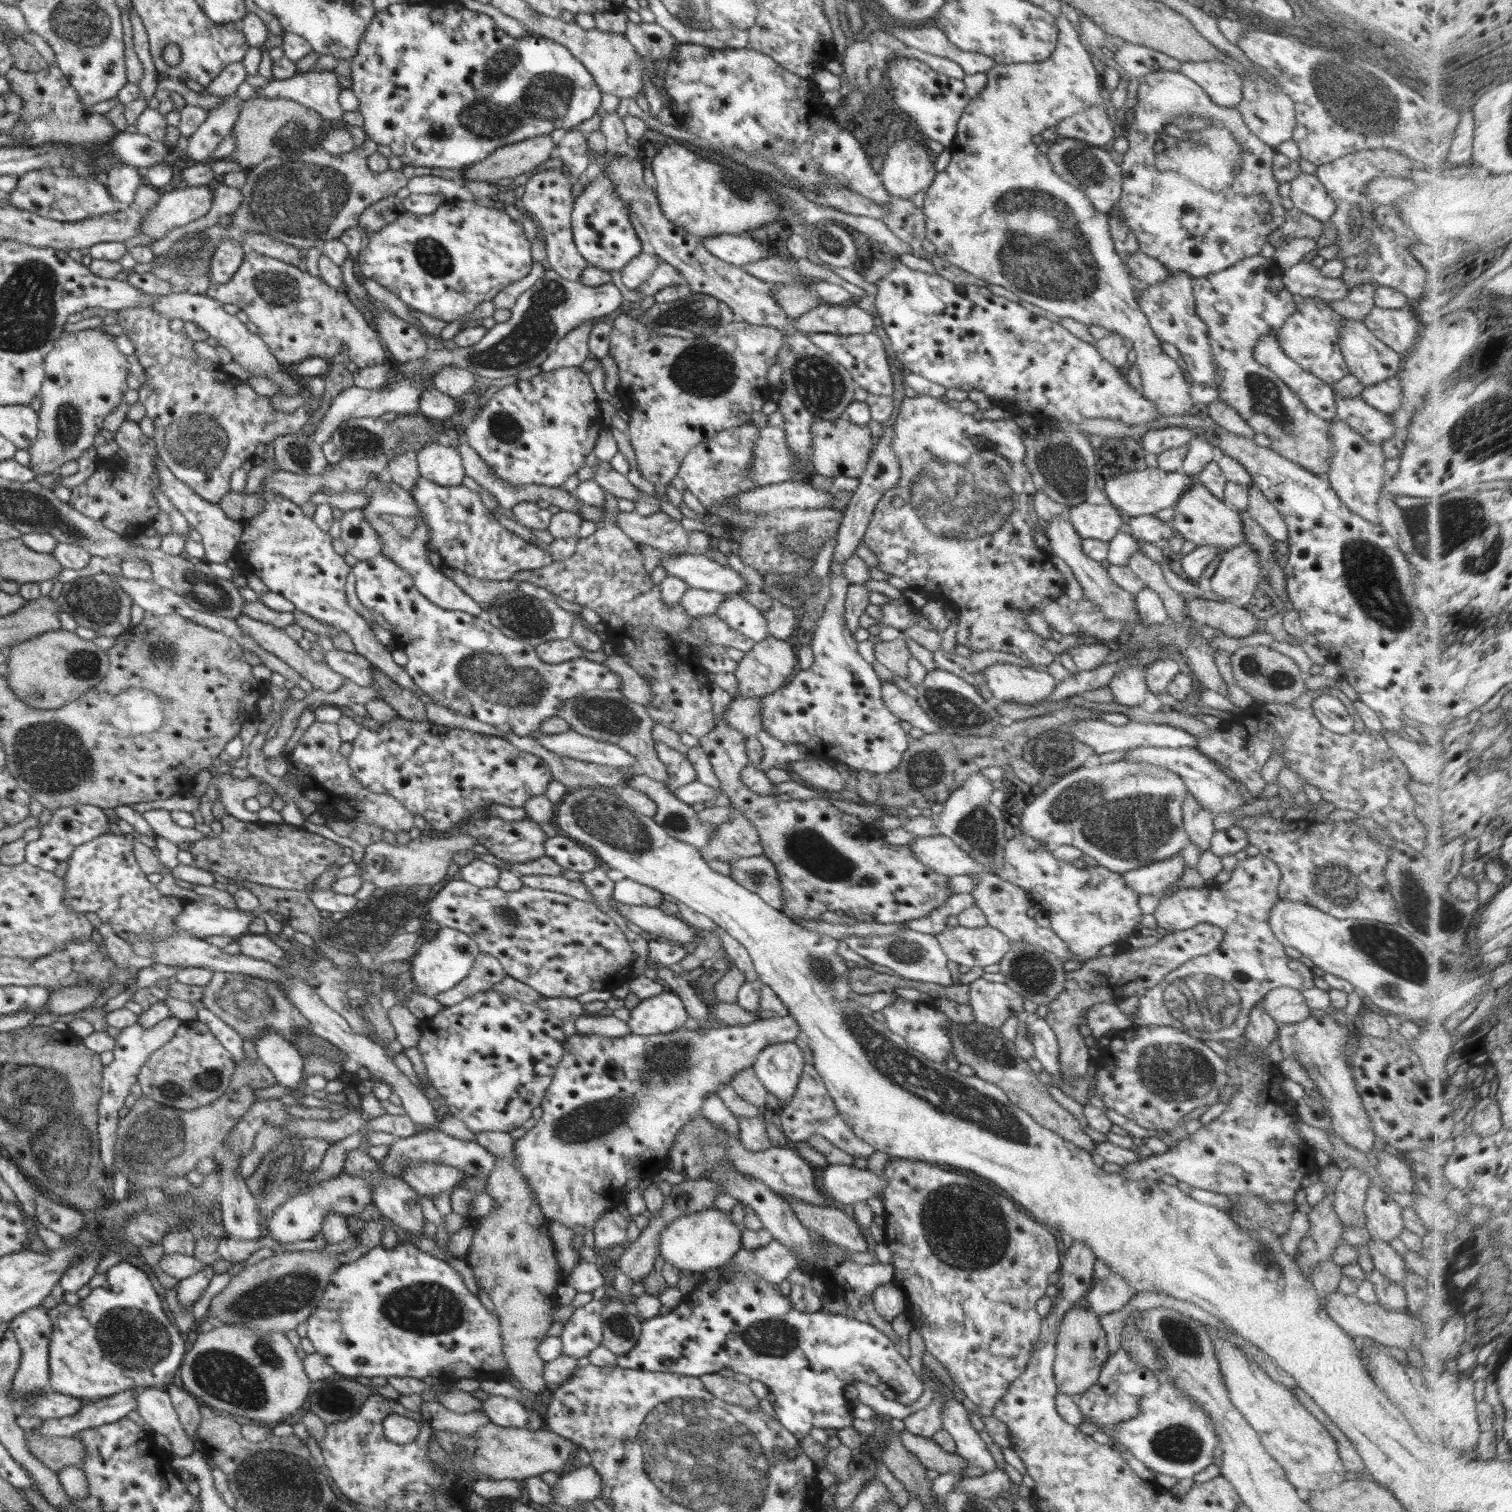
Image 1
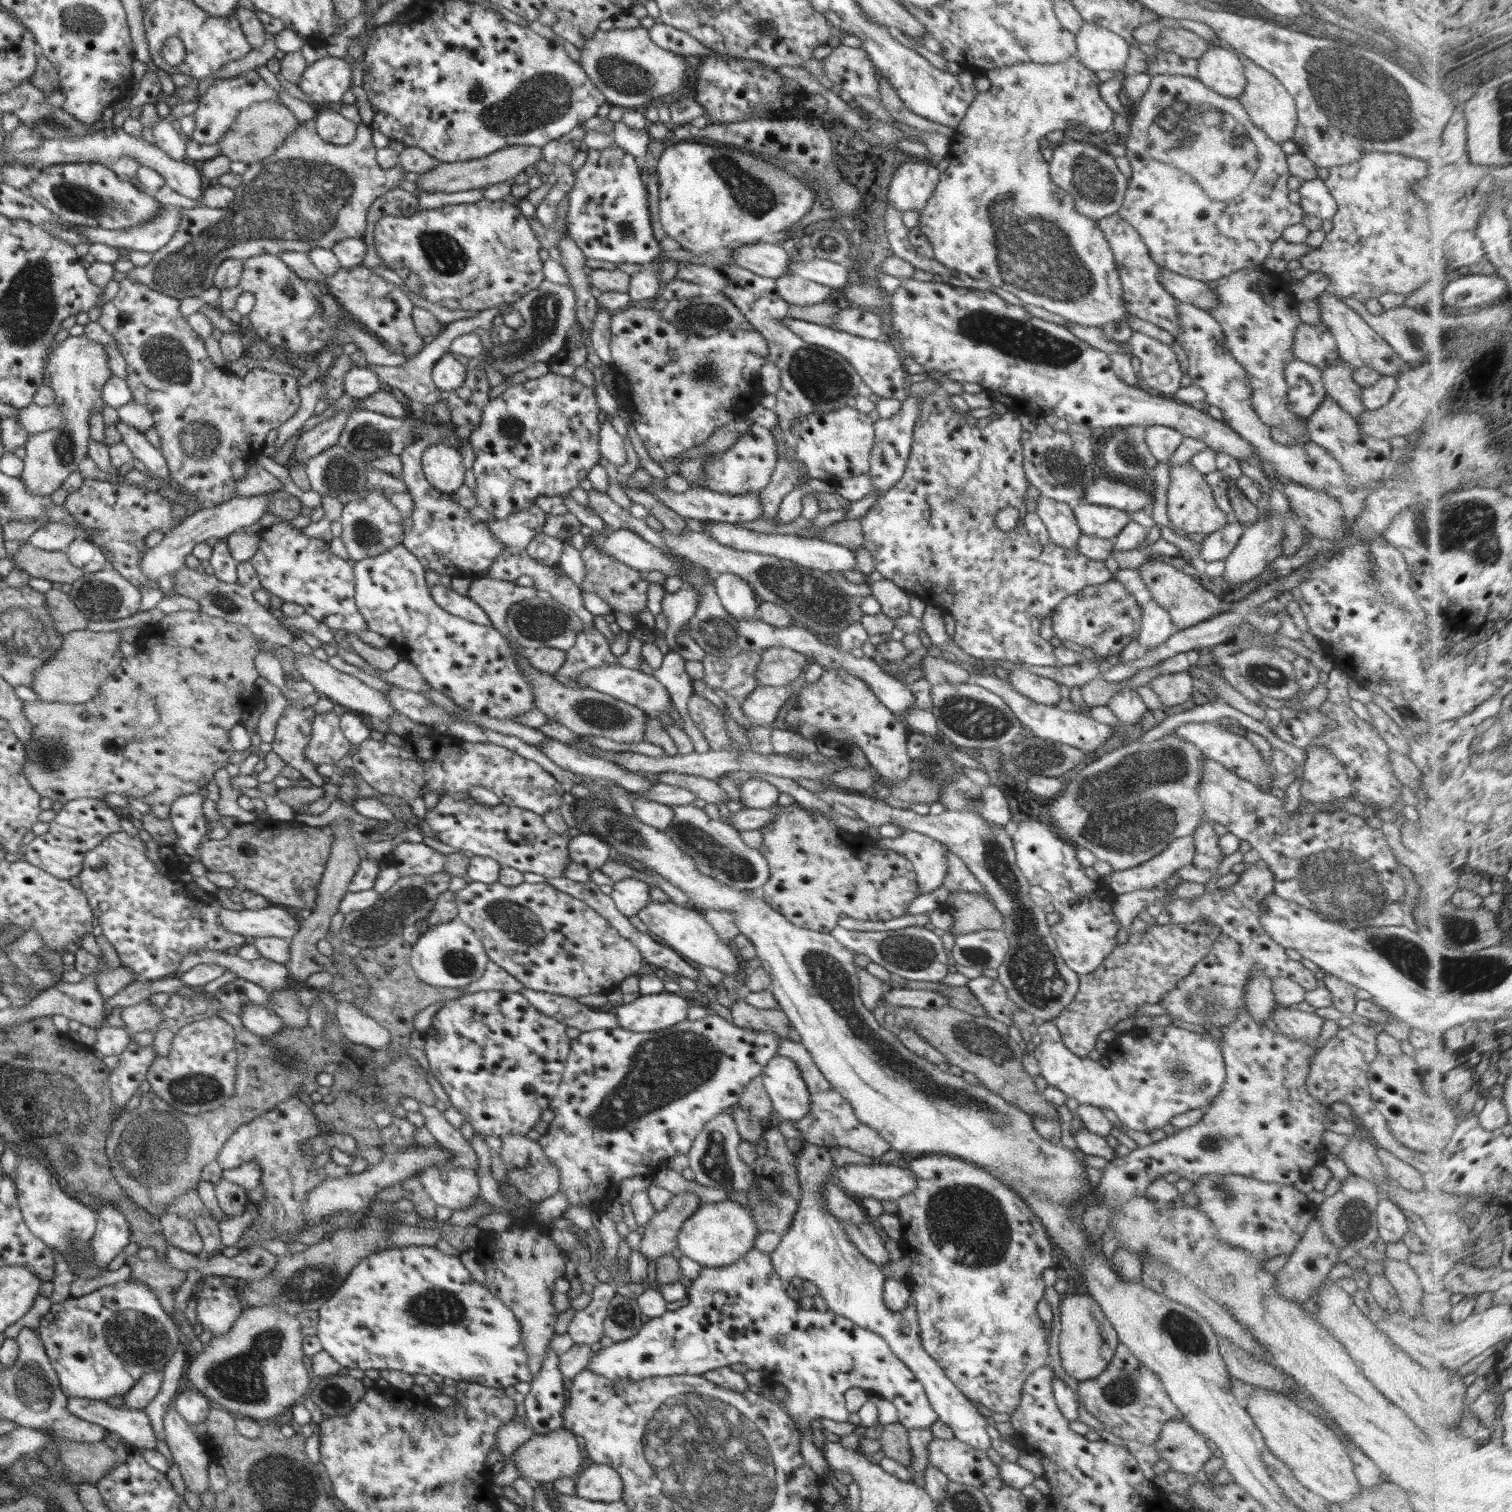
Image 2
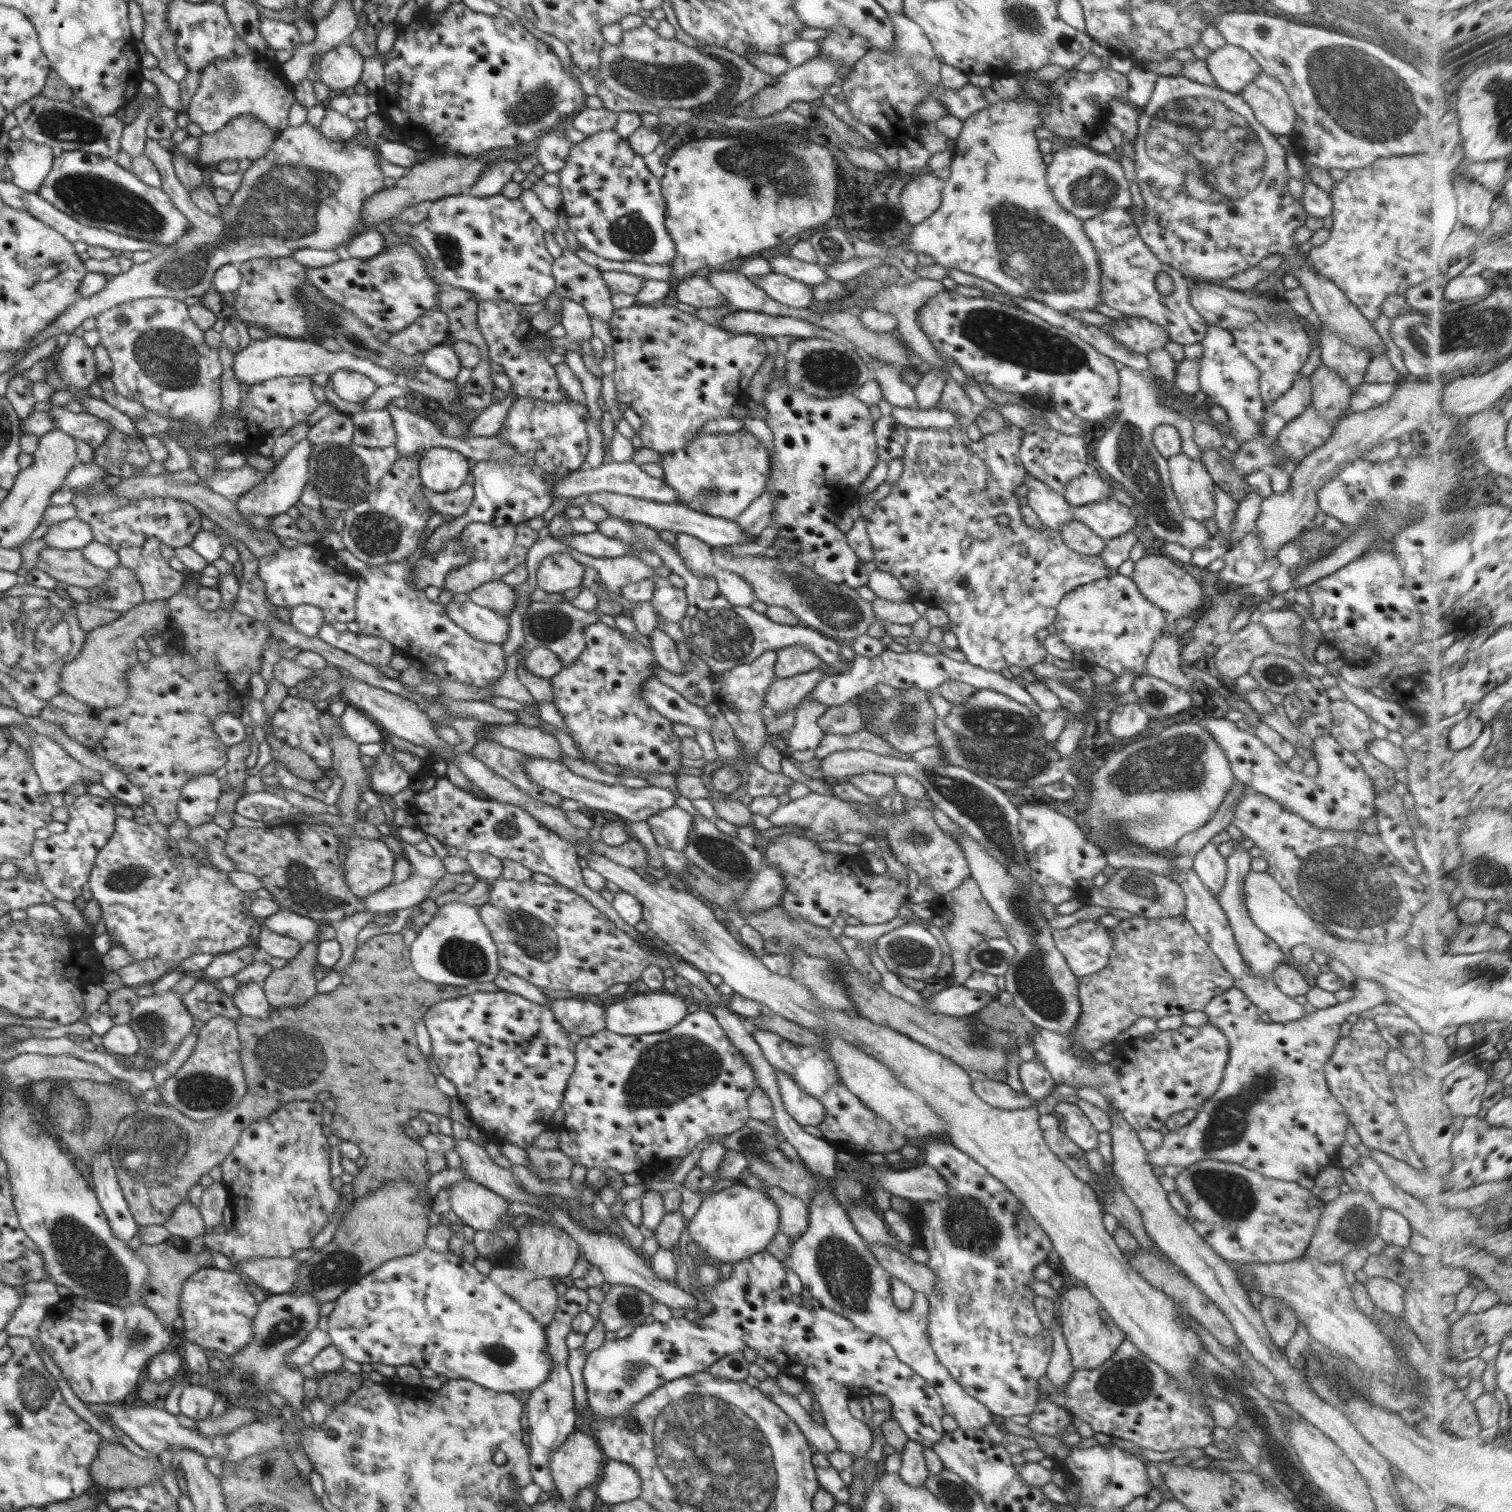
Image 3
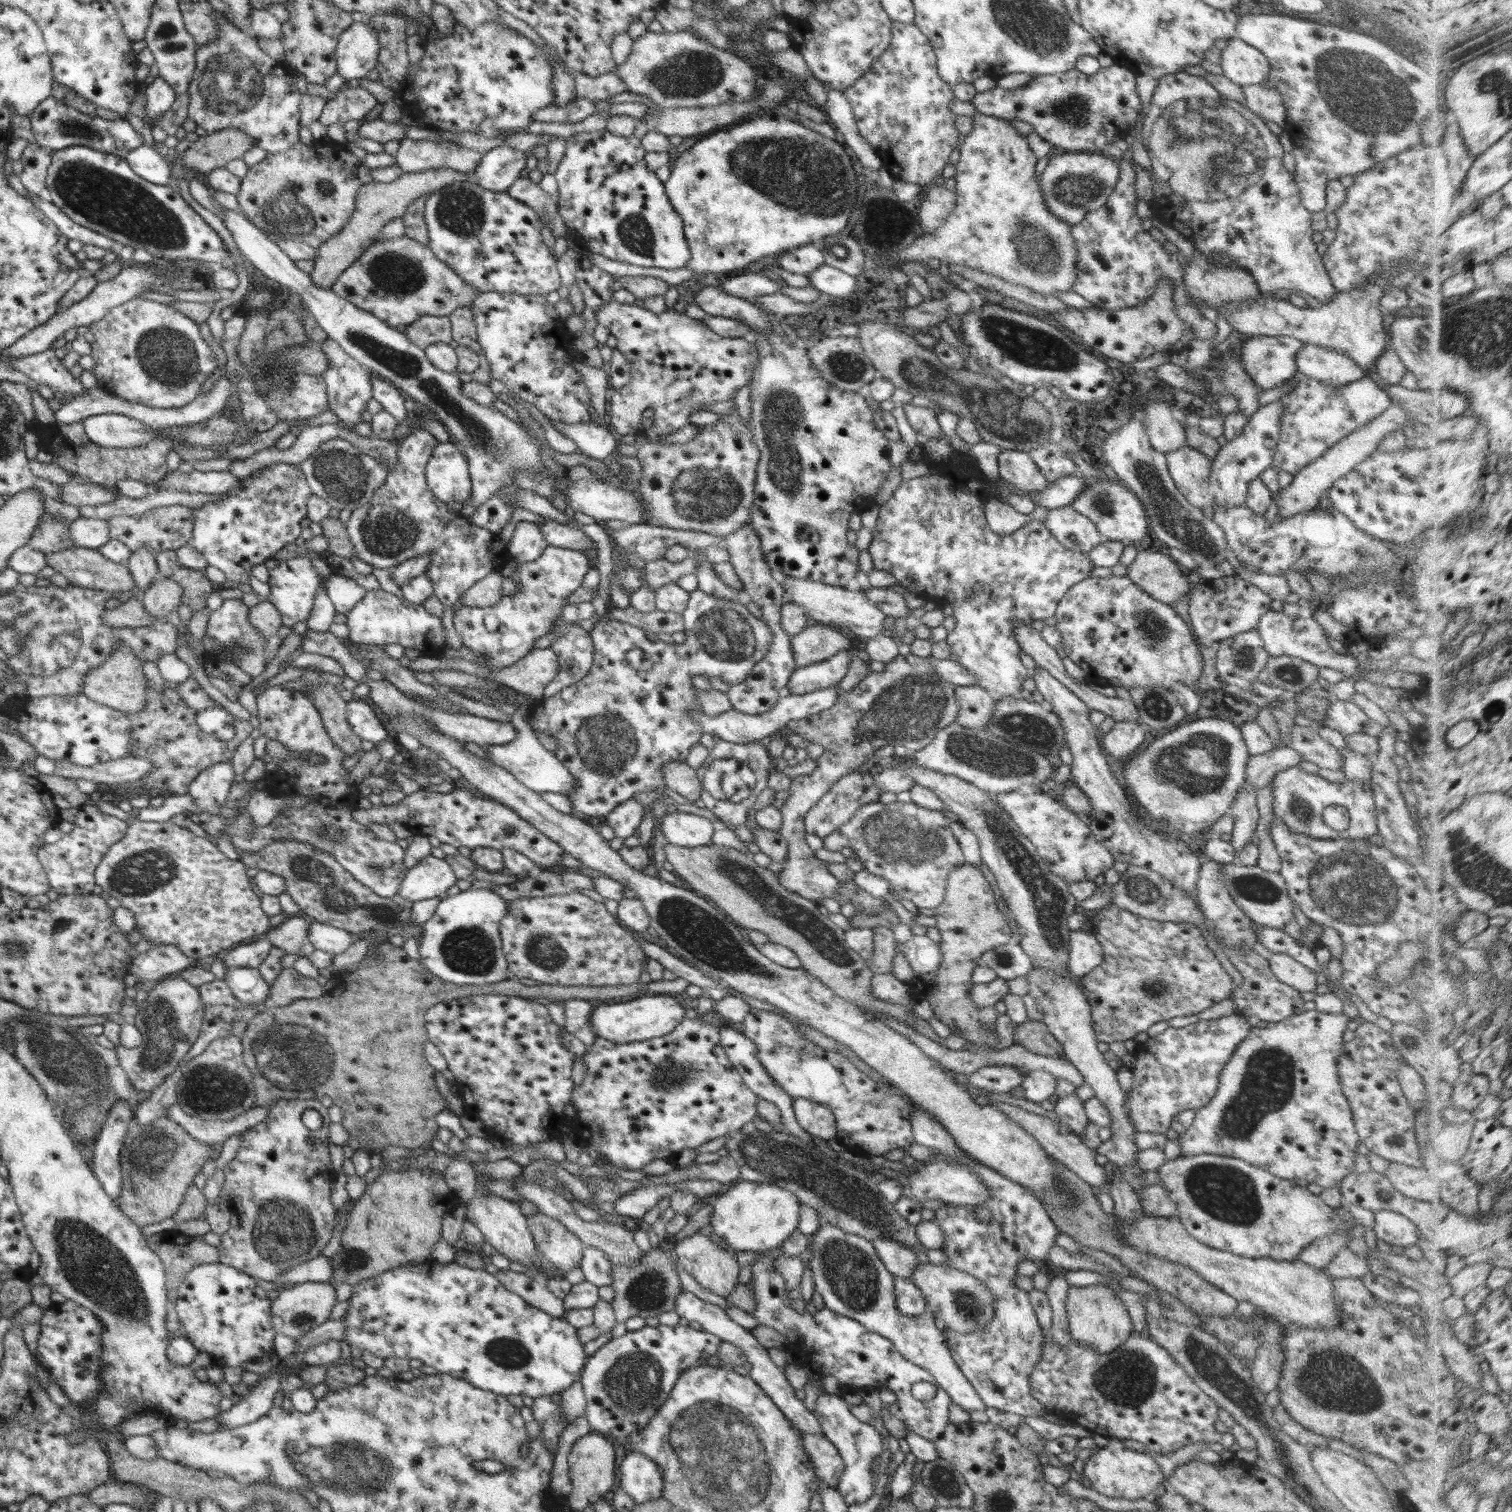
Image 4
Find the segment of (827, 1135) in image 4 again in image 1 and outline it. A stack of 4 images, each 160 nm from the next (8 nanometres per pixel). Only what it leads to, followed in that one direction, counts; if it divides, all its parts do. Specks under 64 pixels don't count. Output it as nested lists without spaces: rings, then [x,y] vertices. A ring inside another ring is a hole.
[[[794,1041],[770,1044],[753,1064],[756,1076],[767,1092],[779,1100],[792,1100],[804,1068],[804,1054]]]

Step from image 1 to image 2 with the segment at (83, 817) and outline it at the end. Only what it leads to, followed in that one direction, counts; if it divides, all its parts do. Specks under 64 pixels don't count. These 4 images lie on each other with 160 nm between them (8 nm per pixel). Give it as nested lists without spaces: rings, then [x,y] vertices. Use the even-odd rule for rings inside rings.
[[[94,797],[69,800],[48,824],[48,833],[42,837],[36,836],[24,849],[23,861],[66,881],[80,875],[84,855],[102,843],[104,838],[121,831],[119,816],[113,807]]]

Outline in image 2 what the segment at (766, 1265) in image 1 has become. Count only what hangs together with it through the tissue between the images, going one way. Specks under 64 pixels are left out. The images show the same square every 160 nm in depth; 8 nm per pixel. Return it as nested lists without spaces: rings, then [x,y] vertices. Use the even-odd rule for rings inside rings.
[[[808,1141],[796,1155],[797,1183],[801,1188],[801,1199],[793,1222],[781,1236],[780,1244],[769,1255],[770,1262],[783,1285],[790,1281],[808,1280],[818,1287],[819,1295],[826,1300],[827,1311],[850,1320],[859,1328],[880,1335],[889,1345],[893,1354],[908,1366],[922,1384],[928,1402],[938,1418],[948,1425],[953,1436],[969,1444],[972,1450],[986,1453],[991,1448],[991,1438],[986,1433],[986,1417],[944,1374],[930,1357],[920,1339],[920,1327],[916,1308],[906,1308],[904,1312],[892,1312],[884,1302],[883,1286],[885,1274],[882,1268],[867,1259],[854,1243],[848,1239],[842,1222],[825,1205],[823,1184],[831,1180],[835,1167],[829,1150]]]

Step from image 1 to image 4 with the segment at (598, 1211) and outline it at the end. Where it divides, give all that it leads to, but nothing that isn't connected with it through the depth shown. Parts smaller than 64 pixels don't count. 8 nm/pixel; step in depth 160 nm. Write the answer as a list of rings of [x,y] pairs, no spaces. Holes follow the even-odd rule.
[[[701,995],[695,999],[694,1008],[698,1012],[700,1017],[696,1019],[684,1018],[679,1022],[676,1028],[669,1032],[666,1036],[660,1036],[652,1038],[650,1040],[636,1040],[634,1042],[612,1042],[610,1040],[604,1040],[599,1036],[594,1041],[592,1046],[586,1047],[586,1052],[583,1054],[582,1059],[585,1062],[586,1076],[582,1081],[582,1084],[576,1084],[573,1087],[571,1102],[574,1104],[574,1108],[578,1117],[578,1134],[574,1137],[570,1134],[570,1137],[578,1143],[581,1148],[594,1147],[599,1156],[606,1156],[604,1162],[608,1162],[614,1166],[624,1168],[626,1170],[633,1170],[640,1173],[646,1164],[656,1160],[656,1158],[669,1159],[676,1157],[685,1148],[696,1149],[714,1138],[720,1138],[720,1136],[726,1136],[726,1134],[733,1134],[740,1131],[744,1124],[753,1122],[753,1118],[757,1115],[756,1103],[759,1101],[759,1096],[754,1094],[742,1080],[740,1073],[733,1067],[731,1060],[727,1057],[726,1051],[720,1044],[719,1038],[719,1020],[710,1023],[704,1023],[702,1017],[713,1010],[713,1002],[710,997]]]

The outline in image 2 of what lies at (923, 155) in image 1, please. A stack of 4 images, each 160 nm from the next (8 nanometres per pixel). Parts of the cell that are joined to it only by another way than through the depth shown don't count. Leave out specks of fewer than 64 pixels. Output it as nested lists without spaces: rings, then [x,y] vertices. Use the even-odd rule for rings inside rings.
[[[912,160],[902,163],[890,181],[888,199],[901,213],[921,210],[926,206],[941,172],[935,162]]]

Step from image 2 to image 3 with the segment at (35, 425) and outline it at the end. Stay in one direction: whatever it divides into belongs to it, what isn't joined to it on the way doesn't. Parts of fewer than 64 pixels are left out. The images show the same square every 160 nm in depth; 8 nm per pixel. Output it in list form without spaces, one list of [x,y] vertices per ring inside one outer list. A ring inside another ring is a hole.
[[[52,406],[48,411],[54,428],[74,439],[80,439],[94,451],[106,443],[113,427],[104,420],[86,412],[74,413],[65,407]]]

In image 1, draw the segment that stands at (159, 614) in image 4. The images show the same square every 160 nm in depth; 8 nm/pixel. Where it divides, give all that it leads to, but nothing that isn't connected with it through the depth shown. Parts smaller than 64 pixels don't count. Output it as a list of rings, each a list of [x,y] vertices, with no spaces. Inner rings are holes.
[[[64,629],[46,631],[34,639],[13,645],[4,651],[2,656],[7,660],[9,674],[7,674],[6,680],[10,690],[24,704],[43,711],[62,708],[80,698],[106,676],[110,666],[105,650],[98,648],[92,641],[82,640],[74,631]]]

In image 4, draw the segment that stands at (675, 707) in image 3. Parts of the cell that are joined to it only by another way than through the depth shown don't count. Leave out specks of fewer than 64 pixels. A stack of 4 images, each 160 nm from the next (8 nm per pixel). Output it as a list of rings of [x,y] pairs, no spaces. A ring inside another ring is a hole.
[[[837,685],[832,688],[814,690],[803,695],[783,693],[778,702],[772,707],[772,710],[762,714],[751,715],[734,709],[723,712],[718,716],[708,716],[699,709],[691,710],[689,715],[703,728],[704,734],[716,734],[721,738],[721,741],[740,744],[753,742],[753,740],[767,742],[770,735],[786,727],[788,721],[802,720],[807,716],[828,710],[836,702],[838,695],[839,689]]]

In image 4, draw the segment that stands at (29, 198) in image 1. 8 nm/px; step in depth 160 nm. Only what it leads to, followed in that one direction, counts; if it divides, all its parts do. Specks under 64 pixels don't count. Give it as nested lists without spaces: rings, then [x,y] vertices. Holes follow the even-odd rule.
[[[84,145],[55,150],[45,183],[50,200],[74,222],[109,236],[124,246],[161,256],[162,263],[188,259],[218,262],[223,268],[234,270],[235,260],[224,241],[184,201],[179,191],[144,180],[121,157]]]

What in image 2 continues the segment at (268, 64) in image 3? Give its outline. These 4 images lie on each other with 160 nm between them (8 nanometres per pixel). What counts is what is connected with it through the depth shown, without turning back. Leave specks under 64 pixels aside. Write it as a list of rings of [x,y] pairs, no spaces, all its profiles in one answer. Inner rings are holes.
[[[251,70],[235,77],[216,79],[206,93],[197,97],[198,108],[195,116],[196,128],[191,134],[198,144],[216,144],[221,136],[232,126],[238,113],[256,102],[275,100],[279,102],[277,91],[273,89],[259,74]]]

